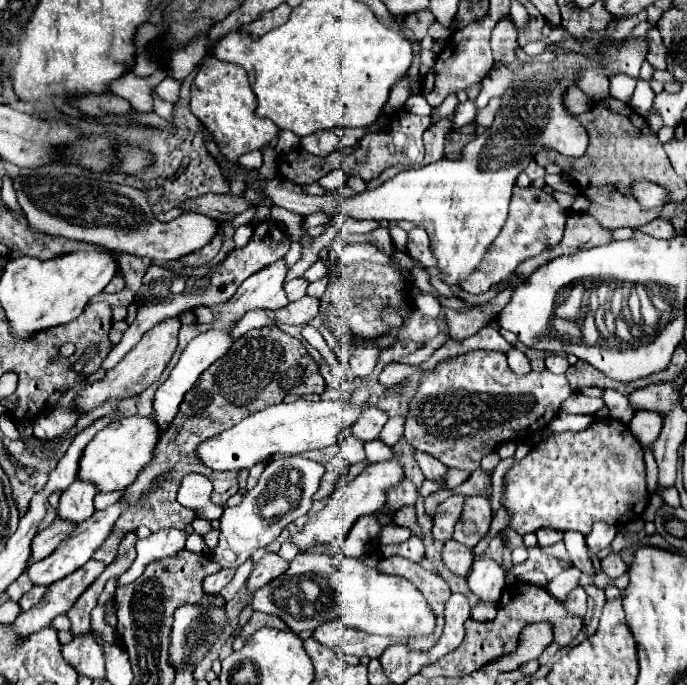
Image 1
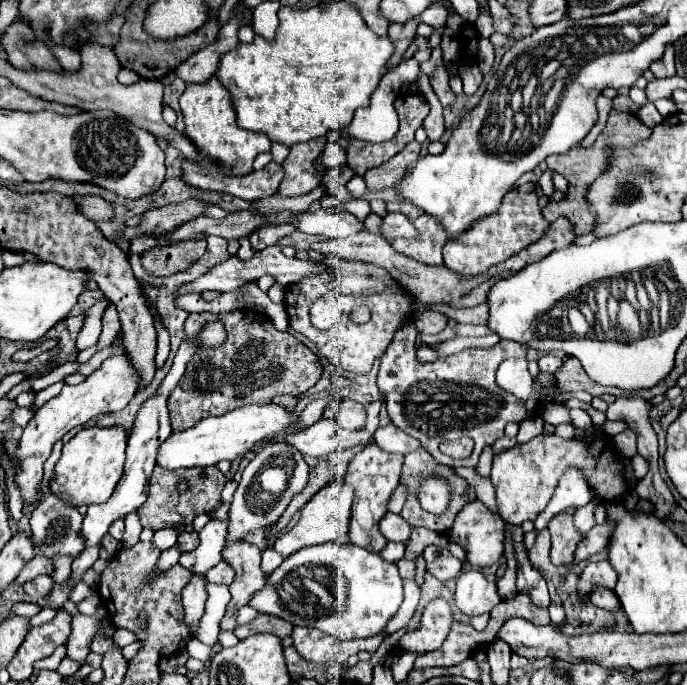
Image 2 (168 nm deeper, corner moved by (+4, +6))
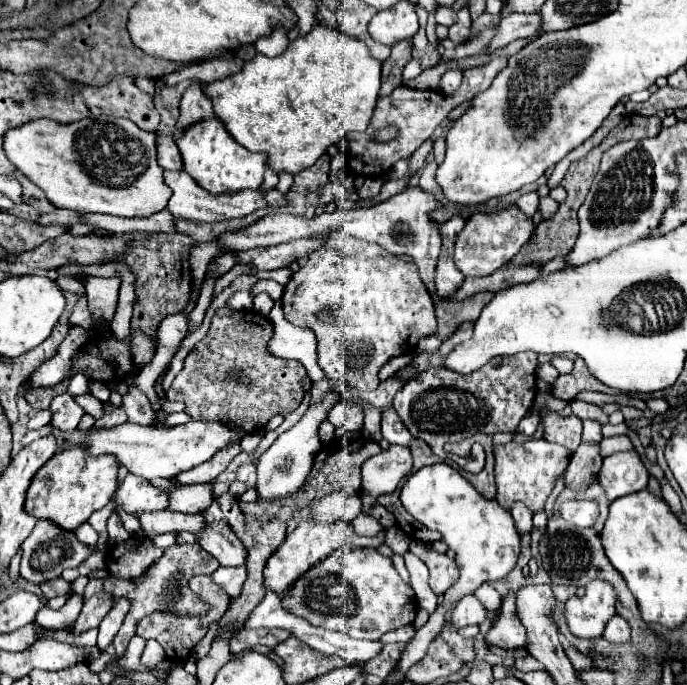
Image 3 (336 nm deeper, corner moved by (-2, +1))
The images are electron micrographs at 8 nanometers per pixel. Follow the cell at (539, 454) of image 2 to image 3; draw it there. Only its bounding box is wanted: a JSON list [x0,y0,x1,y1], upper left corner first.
[494,439,572,513]

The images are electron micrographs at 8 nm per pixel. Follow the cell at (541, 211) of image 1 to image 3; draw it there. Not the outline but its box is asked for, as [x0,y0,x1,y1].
[454,205,534,277]

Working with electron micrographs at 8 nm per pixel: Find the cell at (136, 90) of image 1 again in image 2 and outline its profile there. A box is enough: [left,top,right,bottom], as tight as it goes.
[50,44,80,70]

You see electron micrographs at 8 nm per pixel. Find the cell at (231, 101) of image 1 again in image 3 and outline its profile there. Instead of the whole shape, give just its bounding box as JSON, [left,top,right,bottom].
[176,117,268,193]

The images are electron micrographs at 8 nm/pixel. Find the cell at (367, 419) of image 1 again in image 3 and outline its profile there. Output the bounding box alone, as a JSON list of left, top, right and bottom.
[328,399,364,431]

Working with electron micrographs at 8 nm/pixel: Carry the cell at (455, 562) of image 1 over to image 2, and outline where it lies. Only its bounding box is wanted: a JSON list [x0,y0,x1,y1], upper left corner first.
[422,546,462,582]

